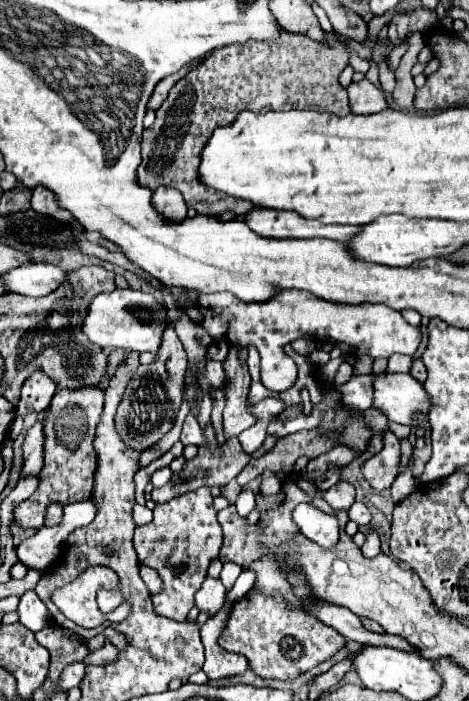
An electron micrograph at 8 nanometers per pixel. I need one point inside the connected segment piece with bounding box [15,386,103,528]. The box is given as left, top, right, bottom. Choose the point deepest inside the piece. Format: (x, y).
(70, 461)

